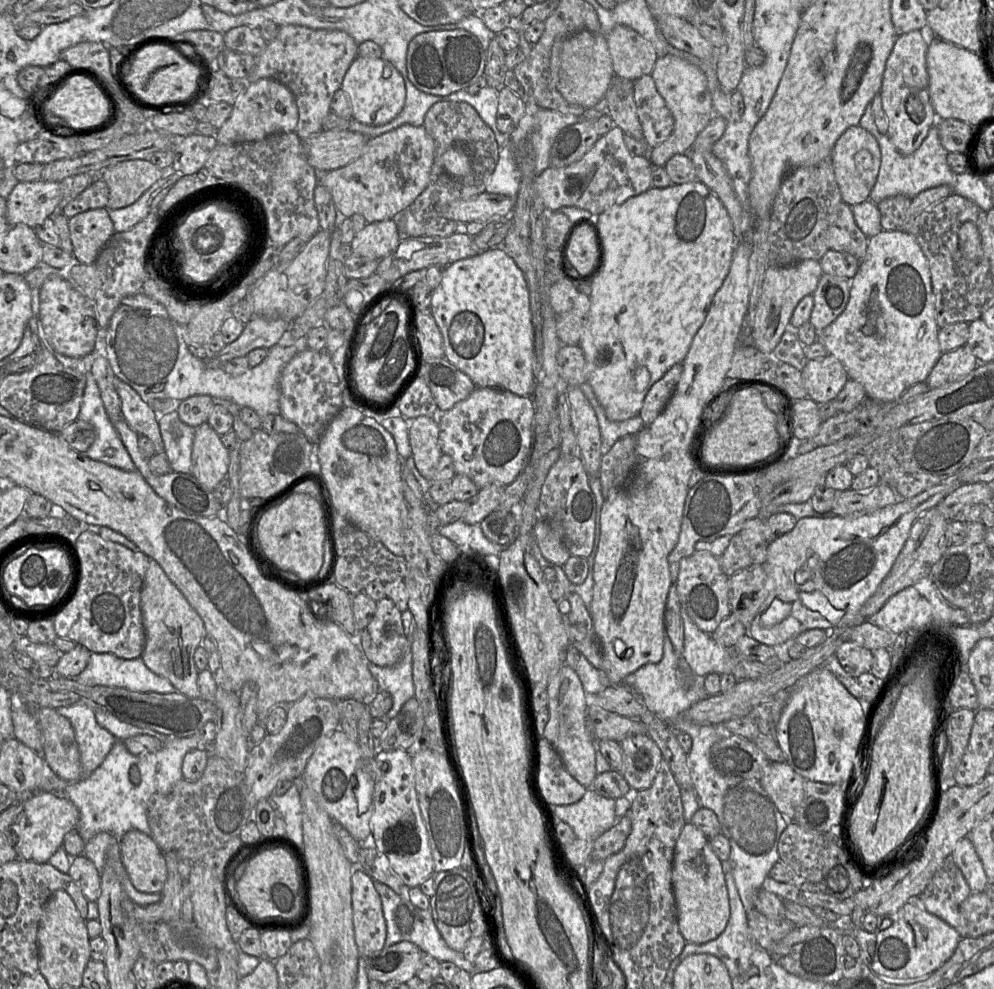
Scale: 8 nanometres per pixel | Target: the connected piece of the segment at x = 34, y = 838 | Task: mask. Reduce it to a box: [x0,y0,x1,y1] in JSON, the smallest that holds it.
[12,792,79,863]

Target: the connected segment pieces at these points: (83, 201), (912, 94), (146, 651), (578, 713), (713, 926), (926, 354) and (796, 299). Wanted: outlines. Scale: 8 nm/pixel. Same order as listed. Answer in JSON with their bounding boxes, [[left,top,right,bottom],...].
[[62,177,108,219],[879,30,938,155],[140,559,206,698],[542,665,597,788],[672,822,730,944],[817,230,941,404],[751,260,823,354]]

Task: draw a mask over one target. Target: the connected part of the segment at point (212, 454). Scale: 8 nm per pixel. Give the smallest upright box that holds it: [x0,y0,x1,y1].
[191,423,229,490]

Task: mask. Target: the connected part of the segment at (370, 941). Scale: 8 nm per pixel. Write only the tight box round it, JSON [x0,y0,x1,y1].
[352,870,386,958]

